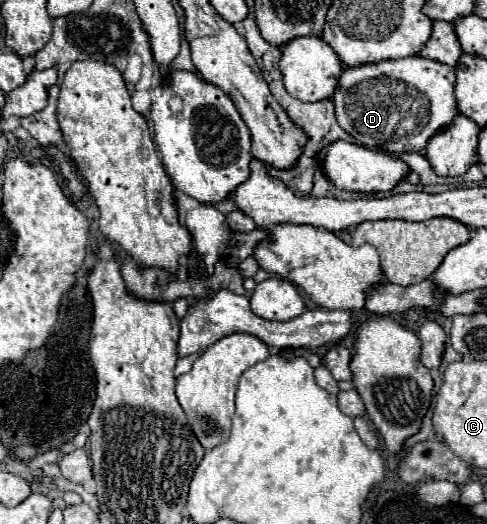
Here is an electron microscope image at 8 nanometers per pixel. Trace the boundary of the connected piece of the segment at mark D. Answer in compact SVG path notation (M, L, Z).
M412 55L346 67L332 95L336 119L360 145L384 153L422 151L432 133L450 125L458 115L454 97L456 75L450 65Z

